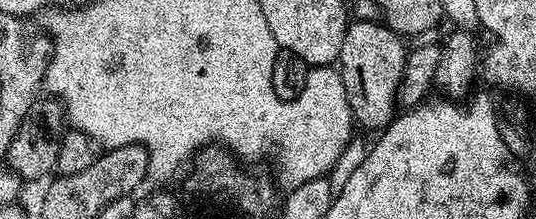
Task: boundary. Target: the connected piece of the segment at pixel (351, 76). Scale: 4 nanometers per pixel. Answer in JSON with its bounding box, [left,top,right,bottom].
[336,21,407,131]

